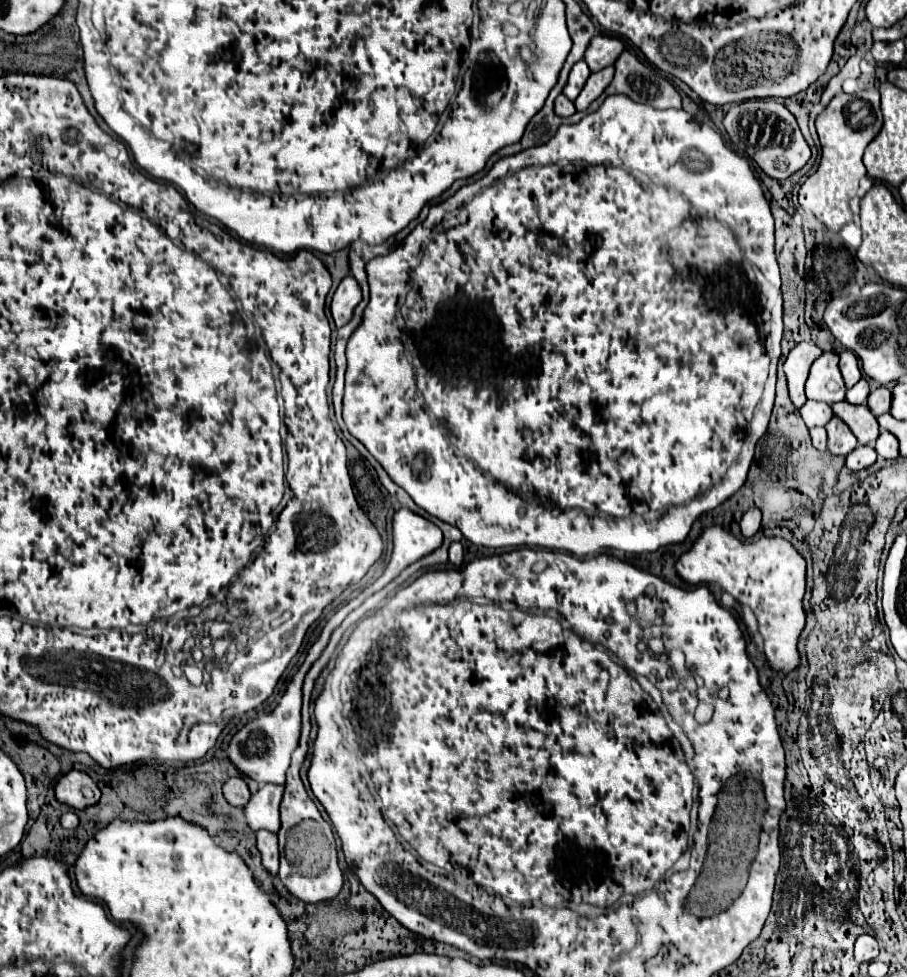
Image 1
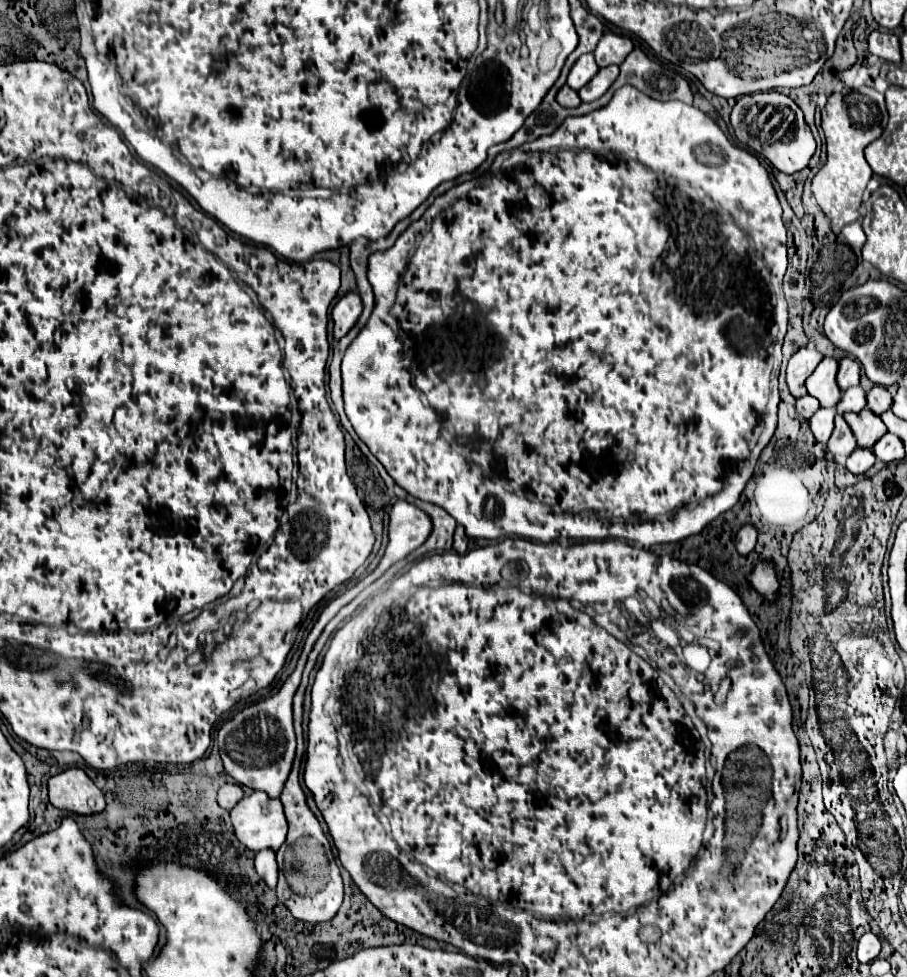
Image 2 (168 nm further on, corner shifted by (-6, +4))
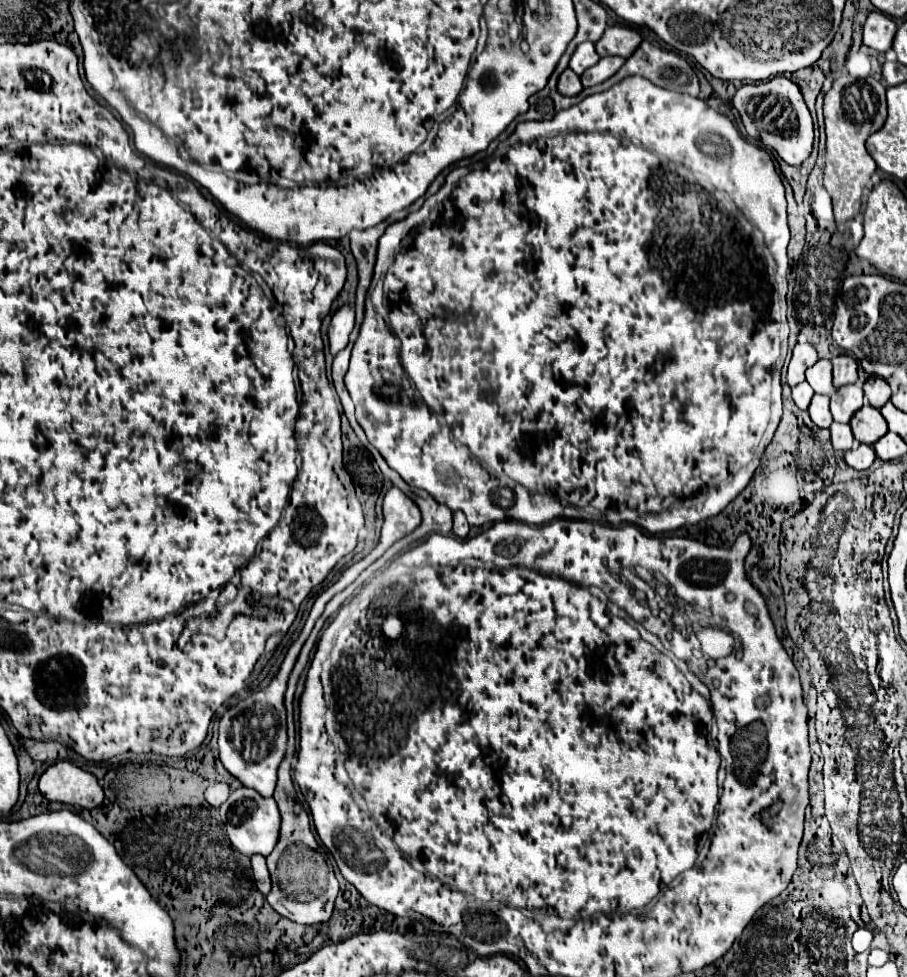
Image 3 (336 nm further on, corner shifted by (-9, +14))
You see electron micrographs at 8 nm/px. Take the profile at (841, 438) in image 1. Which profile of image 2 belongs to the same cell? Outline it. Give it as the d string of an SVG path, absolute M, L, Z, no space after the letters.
M841 415L835 417L835 429L827 441L827 447L835 457L849 457L857 449L855 437L851 435L851 429L847 427L847 421Z

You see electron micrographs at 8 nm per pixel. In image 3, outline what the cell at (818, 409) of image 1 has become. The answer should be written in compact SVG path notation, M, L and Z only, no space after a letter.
M806 381L800 383L800 385L796 385L796 387L792 389L794 403L796 403L800 409L808 409L808 405L810 405L810 401L812 401L812 395L814 395L814 391L812 391L812 387L810 387Z

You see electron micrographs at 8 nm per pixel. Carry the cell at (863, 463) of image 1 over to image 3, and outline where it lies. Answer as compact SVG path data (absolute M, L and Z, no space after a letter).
M858 443L858 445L854 445L850 451L844 453L844 459L846 459L846 463L848 463L852 469L862 471L862 469L868 469L868 467L874 463L876 453L874 453L874 449L872 449L870 445Z

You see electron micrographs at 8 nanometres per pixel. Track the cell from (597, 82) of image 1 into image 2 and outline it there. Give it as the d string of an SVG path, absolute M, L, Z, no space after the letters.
M611 65L611 67L601 69L585 87L579 89L581 101L587 103L587 101L599 99L599 97L613 85L613 81L617 79L617 75L619 75L619 67L617 67L617 65Z

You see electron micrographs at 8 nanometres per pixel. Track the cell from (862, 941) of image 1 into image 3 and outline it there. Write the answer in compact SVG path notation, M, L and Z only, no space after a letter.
M866 927L858 929L858 931L852 935L852 947L854 947L854 951L856 951L856 953L868 951L870 945L872 945L872 939L874 939L874 933L872 933L870 929L866 929Z

